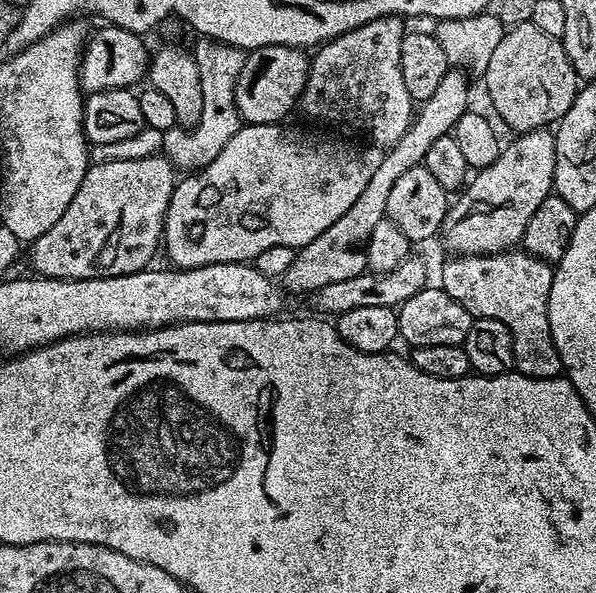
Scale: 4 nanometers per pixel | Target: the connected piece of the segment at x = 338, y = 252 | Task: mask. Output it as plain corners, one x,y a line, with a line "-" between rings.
448,67
445,78
441,78
433,98
422,101
414,113
407,132
395,144
390,145
383,153
381,166
373,170
373,178
369,178
369,186
361,190
357,202
333,222
333,226
324,233
313,238
305,247
296,251
293,265
282,277
284,289
293,294
313,294
321,286
341,282
344,278
357,278
361,273
368,271
367,266
367,239
373,234
373,226
385,219
389,206
389,190
393,190
393,182
405,174
405,170
413,170
422,165
425,154
429,154
429,146
437,142
437,138
448,135
454,129
457,118
469,111
467,99
471,96
471,84
468,73
462,68

